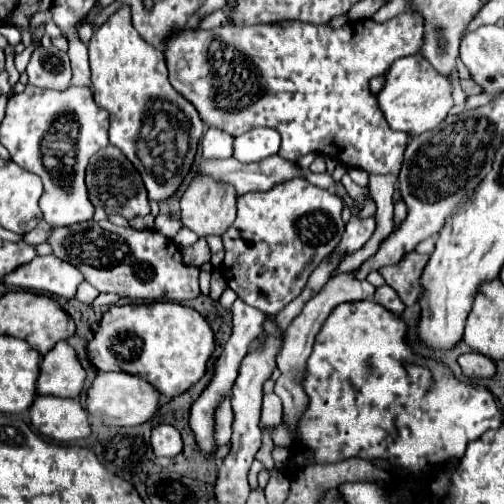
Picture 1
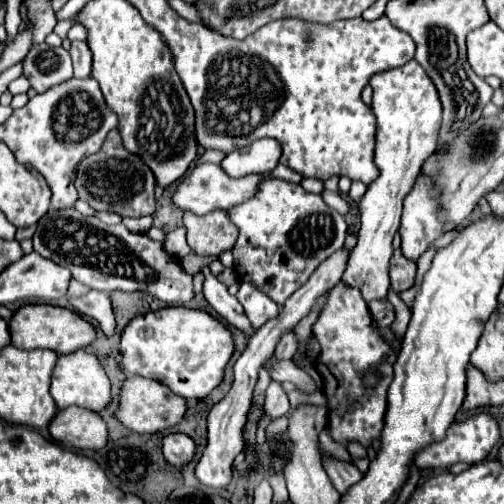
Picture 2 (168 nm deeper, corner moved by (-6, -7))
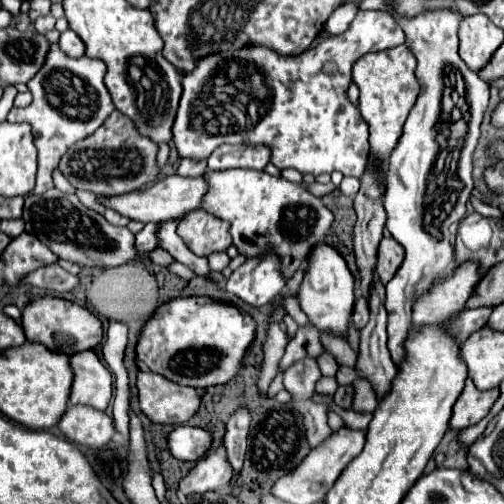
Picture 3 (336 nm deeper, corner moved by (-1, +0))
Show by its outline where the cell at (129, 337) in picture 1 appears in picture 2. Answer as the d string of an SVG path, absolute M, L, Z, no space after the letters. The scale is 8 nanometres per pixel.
M165 306L163 310L135 316L121 334L121 366L125 372L167 384L187 400L205 398L223 382L223 372L233 352L233 334L227 326L205 310L185 306Z

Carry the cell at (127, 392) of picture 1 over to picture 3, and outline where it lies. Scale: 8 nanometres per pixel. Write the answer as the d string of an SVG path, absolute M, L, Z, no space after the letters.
M140 371L136 377L140 411L152 423L182 425L200 405L200 395L194 387L182 387L158 373Z

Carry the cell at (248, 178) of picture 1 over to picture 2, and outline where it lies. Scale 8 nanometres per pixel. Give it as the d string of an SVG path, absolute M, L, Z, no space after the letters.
M201 164L201 166L195 166L189 176L179 180L179 186L175 188L175 192L171 196L171 202L179 210L193 212L197 216L203 216L213 210L229 210L231 206L249 200L257 192L259 180L261 180L261 176L255 176L255 174L243 176L243 178L231 178L217 164Z

